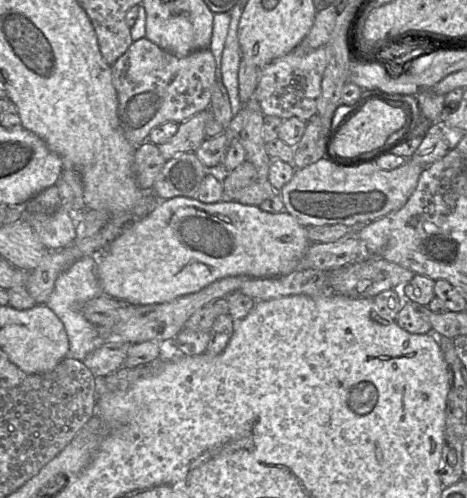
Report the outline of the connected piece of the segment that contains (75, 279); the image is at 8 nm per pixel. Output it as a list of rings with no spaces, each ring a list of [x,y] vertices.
[[[97,256],[84,257],[63,271],[56,279],[54,289],[45,303],[64,325],[69,340],[67,358],[82,361],[106,342],[104,330],[89,322],[81,312],[84,303],[103,295],[97,274],[97,262]]]

